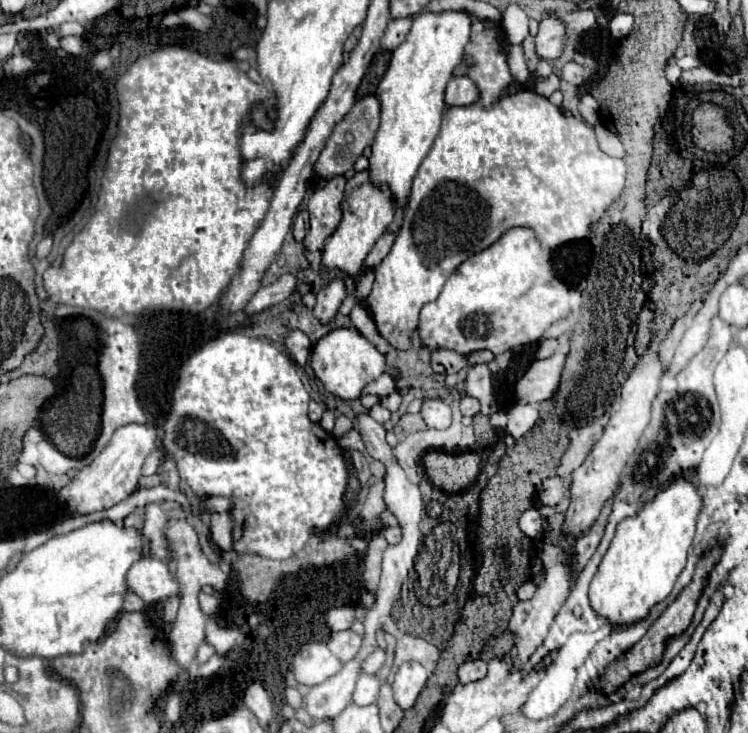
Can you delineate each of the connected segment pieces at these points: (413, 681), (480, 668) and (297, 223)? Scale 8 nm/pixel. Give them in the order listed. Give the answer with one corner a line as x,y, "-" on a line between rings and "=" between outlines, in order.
404,663
392,681
392,691
394,691
394,701
402,709
410,709
420,695
424,683
428,681
430,673
420,665
420,663
=
476,659
476,661
466,661
464,665
460,665
460,669
456,671
458,675
458,681
460,683
470,683
470,681
476,681
476,679
482,679
486,675
486,663
482,659
=
298,211
294,217
294,225
292,225
292,233
296,237
296,241
302,241
304,235
308,231
308,211

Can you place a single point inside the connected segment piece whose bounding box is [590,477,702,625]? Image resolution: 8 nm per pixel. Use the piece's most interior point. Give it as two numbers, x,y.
648,552

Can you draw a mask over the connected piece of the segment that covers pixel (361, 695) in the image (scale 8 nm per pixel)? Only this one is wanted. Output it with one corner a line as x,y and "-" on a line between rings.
362,673
358,677
358,683
356,683
356,691
352,695
352,701
356,705
370,705
370,703
374,703
376,697
378,697
380,685
382,685
382,681
376,675

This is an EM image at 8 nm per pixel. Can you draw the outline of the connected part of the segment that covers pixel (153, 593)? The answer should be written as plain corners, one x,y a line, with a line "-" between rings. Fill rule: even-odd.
144,557
128,569
128,587
146,603
156,603
178,593
178,583
168,565

